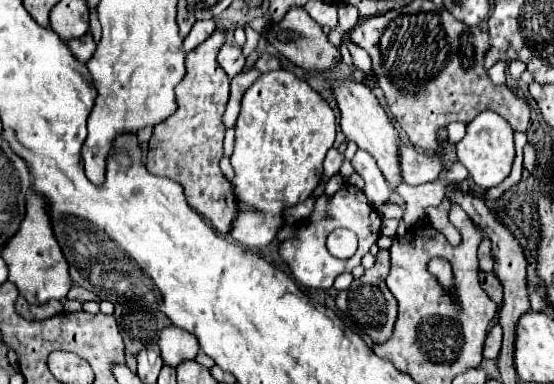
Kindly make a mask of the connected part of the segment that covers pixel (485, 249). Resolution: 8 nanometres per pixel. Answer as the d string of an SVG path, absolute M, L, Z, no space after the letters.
M485 237L479 245L479 267L483 271L491 271L493 269L493 257L491 257L491 241Z

